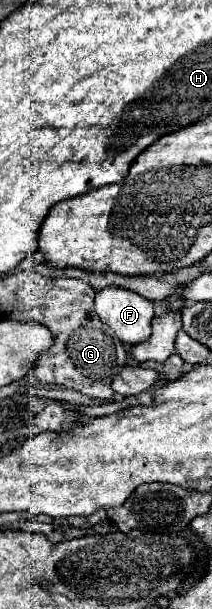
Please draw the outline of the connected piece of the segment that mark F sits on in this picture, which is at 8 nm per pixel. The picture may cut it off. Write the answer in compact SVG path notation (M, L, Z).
M105 287L97 291L95 311L123 343L137 345L151 337L153 303L129 289Z

